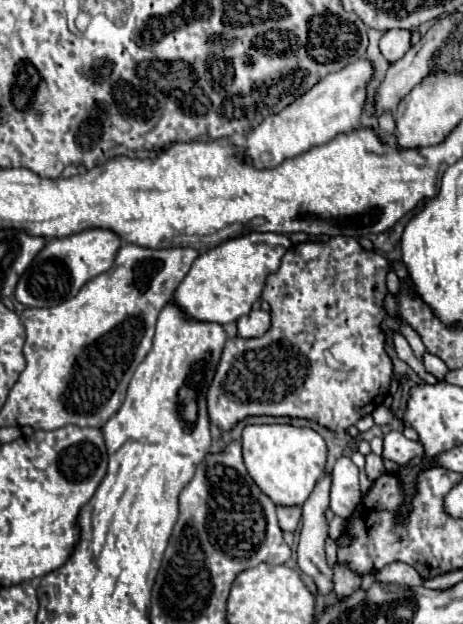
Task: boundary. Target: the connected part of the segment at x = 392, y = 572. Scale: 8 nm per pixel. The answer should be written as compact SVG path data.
M392 562L384 566L382 570L378 570L374 576L380 582L398 582L398 584L408 584L408 586L424 584L424 578L410 564L404 564L404 562Z

